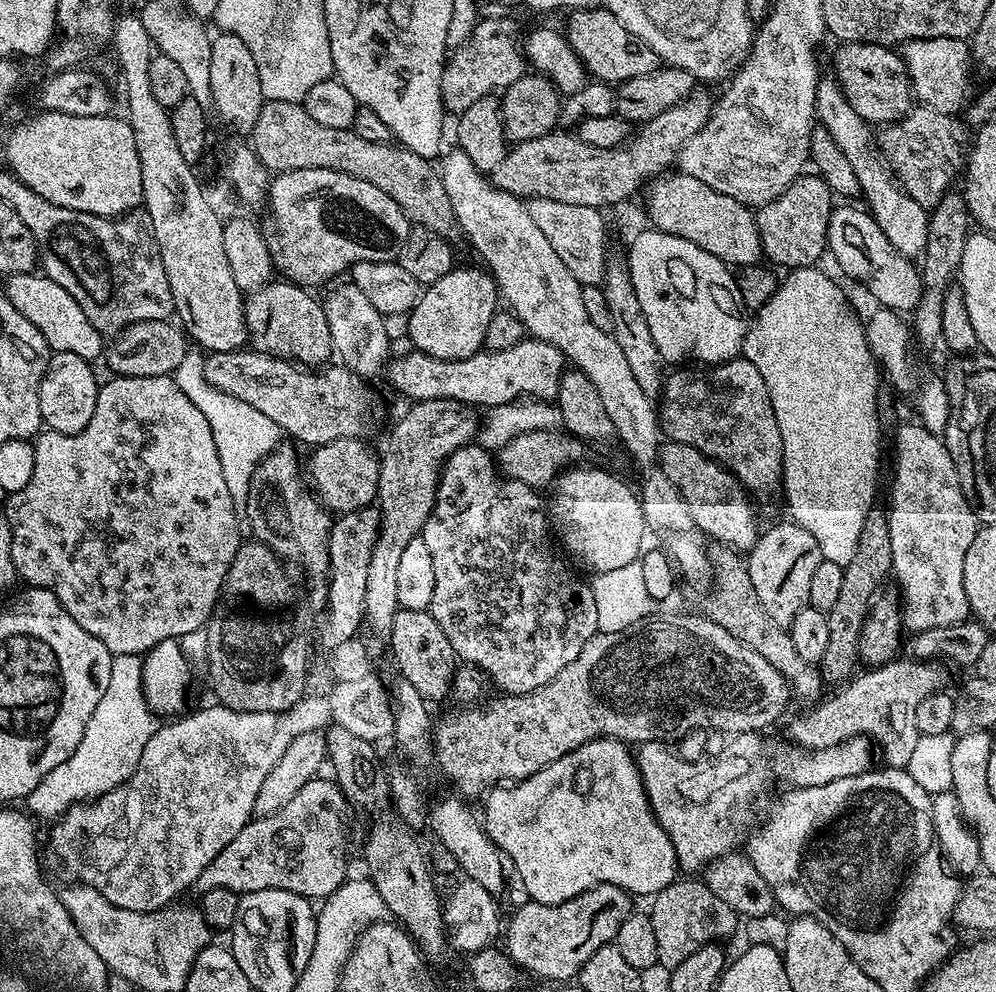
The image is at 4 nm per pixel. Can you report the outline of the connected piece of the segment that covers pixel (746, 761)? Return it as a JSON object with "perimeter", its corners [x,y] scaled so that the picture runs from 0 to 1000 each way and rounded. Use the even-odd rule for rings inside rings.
{"perimeter":[[[741,738],[720,762],[712,766],[686,766],[679,758],[674,758],[672,751],[665,746],[651,746],[642,751],[638,759],[639,771],[655,814],[655,820],[661,825],[665,837],[677,849],[679,869],[682,878],[687,881],[703,881],[716,867],[740,858],[748,850],[747,822],[751,814],[759,806],[759,801],[771,790],[773,766],[767,763],[767,750],[764,739]],[[667,773],[671,773],[671,782],[659,782]]]}

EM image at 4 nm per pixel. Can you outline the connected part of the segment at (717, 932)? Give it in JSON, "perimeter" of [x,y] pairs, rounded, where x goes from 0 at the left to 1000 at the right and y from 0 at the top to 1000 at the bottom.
{"perimeter":[[[681,885],[669,897],[654,904],[653,922],[657,929],[657,946],[661,950],[661,972],[667,978],[674,978],[685,970],[685,966],[693,966],[697,958],[710,952],[727,950],[730,944],[739,940],[741,924],[717,897],[699,885]]]}

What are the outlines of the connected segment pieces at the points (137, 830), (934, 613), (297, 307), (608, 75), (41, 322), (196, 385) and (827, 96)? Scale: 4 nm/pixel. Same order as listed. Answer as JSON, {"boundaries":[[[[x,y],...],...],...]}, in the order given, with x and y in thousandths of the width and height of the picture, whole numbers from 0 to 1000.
{"boundaries":[[[[306,704],[298,708],[297,713],[286,718],[236,718],[225,713],[220,708],[213,708],[210,714],[201,714],[198,718],[190,717],[180,724],[174,725],[166,732],[158,733],[157,739],[147,748],[147,756],[143,756],[143,764],[139,764],[139,772],[135,780],[124,790],[119,790],[114,796],[102,800],[96,806],[90,806],[82,810],[71,810],[67,817],[55,828],[52,835],[52,859],[60,866],[60,871],[72,882],[73,888],[90,893],[106,905],[106,909],[112,909],[114,913],[122,913],[122,917],[135,917],[136,919],[157,919],[161,915],[170,914],[176,903],[184,901],[188,895],[196,892],[199,881],[223,861],[223,853],[228,853],[247,833],[255,823],[255,804],[259,802],[259,795],[263,788],[267,788],[267,780],[279,772],[279,764],[287,760],[287,752],[299,744],[299,740],[307,740],[314,737],[312,705]]],[[[923,425],[908,427],[900,435],[900,465],[896,468],[896,493],[892,496],[890,515],[894,530],[895,580],[904,588],[902,601],[906,606],[907,632],[919,639],[967,629],[974,618],[966,575],[970,571],[970,554],[974,554],[974,546],[978,546],[982,535],[982,525],[966,494],[951,448],[941,436],[931,435]]],[[[270,284],[264,290],[260,290],[258,294],[248,295],[245,303],[245,323],[249,326],[249,347],[258,355],[265,355],[268,359],[278,359],[284,363],[294,364],[310,373],[320,372],[322,369],[330,366],[329,362],[334,362],[333,342],[331,341],[331,325],[327,325],[327,317],[325,316],[325,307],[320,301],[316,302],[314,295],[310,291],[292,284],[281,284],[285,286],[277,286],[278,284]]],[[[608,6],[584,8],[573,13],[568,27],[568,35],[572,46],[576,46],[576,54],[584,58],[586,69],[591,78],[611,87],[621,87],[633,79],[645,79],[645,75],[653,75],[664,68],[665,61],[649,42],[645,42]]],[[[39,273],[14,274],[7,279],[6,289],[10,308],[26,321],[40,334],[42,341],[46,341],[49,352],[52,355],[65,355],[66,357],[78,357],[78,361],[89,365],[103,360],[106,355],[106,343],[100,334],[82,317],[82,308],[74,304],[72,297],[67,292],[62,292],[58,284],[41,276]]],[[[190,353],[187,361],[177,370],[175,382],[179,393],[203,413],[204,420],[211,427],[211,438],[215,438],[215,450],[219,450],[219,466],[223,466],[223,479],[227,482],[227,491],[238,514],[244,513],[249,506],[251,482],[255,474],[282,447],[281,430],[263,413],[255,413],[248,405],[243,405],[207,385],[205,376],[205,359],[200,354]]],[[[837,79],[824,80],[819,86],[819,120],[826,129],[833,131],[833,139],[841,143],[841,151],[845,151],[845,155],[849,155],[849,163],[857,167],[865,202],[868,202],[866,205],[882,224],[882,228],[886,228],[886,236],[894,240],[894,248],[898,248],[898,252],[902,252],[902,256],[907,258],[927,259],[930,252],[933,211],[922,208],[922,204],[918,204],[918,200],[914,200],[914,196],[910,196],[904,189],[878,140],[877,130],[870,121],[857,115],[857,107],[853,107],[853,103],[847,98],[847,92]]]]}

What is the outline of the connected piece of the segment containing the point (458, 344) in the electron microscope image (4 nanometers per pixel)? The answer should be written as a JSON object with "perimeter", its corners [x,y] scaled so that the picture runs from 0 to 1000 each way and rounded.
{"perimeter":[[[455,269],[454,273],[440,280],[440,284],[431,286],[425,291],[422,301],[414,309],[413,315],[409,316],[409,338],[415,343],[417,354],[426,355],[441,363],[463,363],[472,361],[486,351],[488,329],[492,329],[492,321],[500,314],[500,291],[493,274],[482,270]]]}

